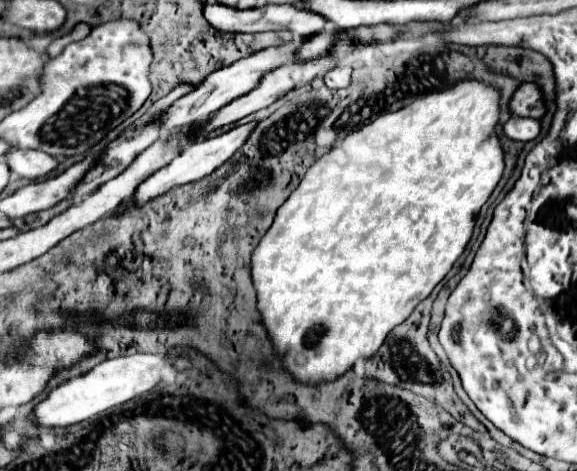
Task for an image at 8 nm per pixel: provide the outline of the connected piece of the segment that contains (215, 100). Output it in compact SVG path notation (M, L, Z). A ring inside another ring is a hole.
M278 46L278 48L268 48L268 50L260 50L260 54L252 54L248 58L242 58L240 62L234 62L230 66L224 66L216 72L212 72L210 76L206 76L192 92L184 94L182 98L178 98L172 106L168 106L164 110L164 114L158 114L158 118L154 120L156 126L162 130L162 134L186 126L190 122L196 122L200 118L206 118L208 114L220 110L222 106L226 106L228 102L232 102L234 98L240 98L242 94L248 94L252 88L256 88L256 82L260 82L262 74L268 70L274 70L278 66L282 66L284 62L294 58L294 48L296 46Z

